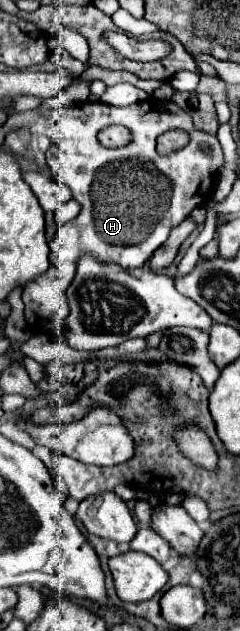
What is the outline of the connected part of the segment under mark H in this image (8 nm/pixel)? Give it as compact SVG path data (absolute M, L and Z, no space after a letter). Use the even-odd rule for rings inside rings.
M148 99L128 107L86 101L66 109L44 109L38 121L32 123L32 129L42 131L50 139L46 163L54 177L66 185L72 197L82 205L80 215L62 225L49 242L50 269L36 281L26 283L22 291L28 323L32 327L36 325L36 333L46 333L66 323L66 289L74 279L78 255L86 251L126 269L142 267L168 239L170 231L180 225L194 207L210 199L210 181L222 167L224 155L216 135L198 131L184 109L160 99ZM108 125L126 127L132 141L120 149L104 147L98 141L98 133ZM170 129L190 133L190 143L162 157L156 153L156 139Z

